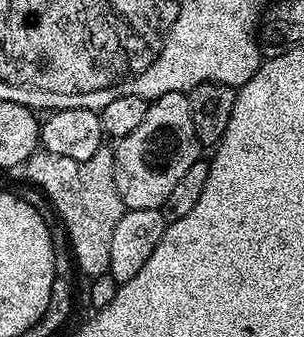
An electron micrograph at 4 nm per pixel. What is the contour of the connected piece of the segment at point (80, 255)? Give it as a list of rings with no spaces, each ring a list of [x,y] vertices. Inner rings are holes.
[[[102,146],[99,151],[92,153],[88,161],[77,163],[72,157],[56,157],[44,149],[39,149],[26,158],[24,172],[50,198],[52,206],[58,210],[61,226],[65,227],[68,236],[68,246],[72,252],[72,258],[79,272],[97,277],[107,274],[110,270],[110,256],[112,246],[112,233],[116,230],[116,221],[120,221],[124,210],[122,198],[116,189],[116,177],[114,176],[114,152],[109,146]]]

